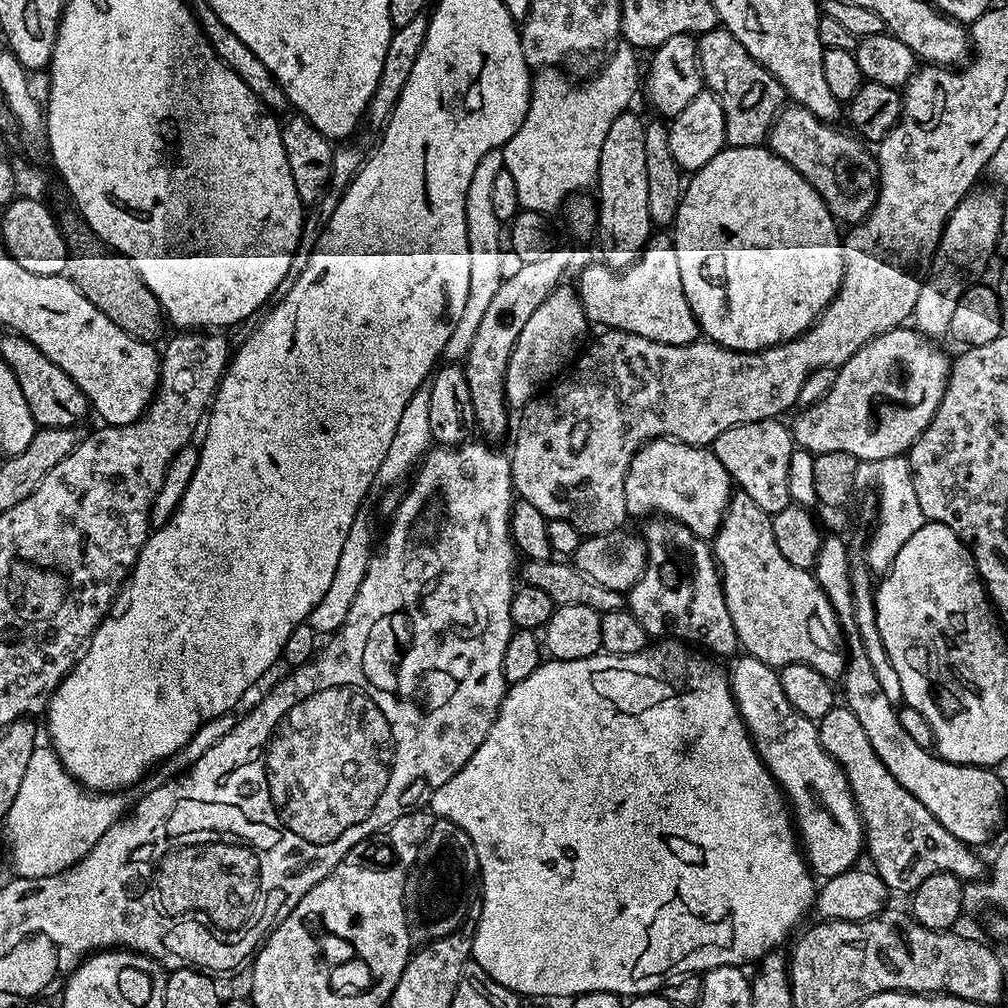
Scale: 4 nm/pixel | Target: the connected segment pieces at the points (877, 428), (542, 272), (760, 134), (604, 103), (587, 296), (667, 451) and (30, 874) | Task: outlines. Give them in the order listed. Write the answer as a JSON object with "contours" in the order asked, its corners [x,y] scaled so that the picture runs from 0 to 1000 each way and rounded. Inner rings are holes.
{"contours":[[[[894,323],[884,325],[883,328],[875,330],[874,333],[869,333],[862,341],[855,343],[855,347],[851,347],[851,351],[847,351],[847,355],[843,355],[829,369],[827,379],[823,383],[823,387],[814,394],[810,401],[803,401],[795,404],[794,410],[790,413],[790,418],[785,418],[784,428],[786,436],[797,447],[813,450],[815,448],[834,448],[835,450],[843,450],[849,453],[850,457],[868,458],[878,456],[884,452],[897,452],[905,439],[919,427],[919,423],[924,419],[929,407],[934,399],[934,393],[937,390],[937,384],[940,381],[940,370],[942,368],[941,354],[937,354],[937,349],[933,345],[928,345],[924,336],[918,335],[909,328],[905,323]]],[[[551,244],[539,257],[527,262],[520,262],[514,272],[502,276],[494,288],[474,322],[474,331],[466,339],[466,347],[458,358],[462,379],[466,385],[466,399],[470,403],[472,425],[481,438],[492,438],[500,433],[504,425],[504,408],[506,402],[500,392],[500,376],[507,349],[518,331],[519,324],[525,318],[530,308],[534,307],[541,296],[552,287],[561,276],[560,269],[567,262],[567,250],[563,246]]],[[[717,26],[705,28],[703,32],[693,33],[690,41],[690,60],[694,63],[694,78],[697,86],[709,93],[716,105],[716,113],[720,117],[719,144],[723,147],[755,146],[761,140],[762,130],[774,114],[774,108],[780,103],[780,92],[772,81],[772,77],[768,77],[766,72],[761,71],[742,53],[740,46],[736,46],[736,42],[732,42],[732,38],[728,38],[728,34],[724,34]]],[[[615,42],[606,52],[607,57],[600,62],[599,68],[576,87],[566,83],[555,66],[535,68],[527,76],[528,96],[524,99],[522,117],[498,148],[501,168],[506,177],[510,177],[510,185],[514,185],[517,207],[548,212],[564,196],[592,182],[601,132],[613,113],[624,110],[626,103],[623,102],[631,91],[633,95],[637,83],[637,63],[631,61],[632,49]]],[[[666,241],[640,245],[623,266],[608,268],[598,260],[590,260],[575,274],[573,291],[582,316],[600,326],[633,331],[649,339],[665,343],[691,340],[694,321],[685,308],[675,286],[671,247]]],[[[656,435],[644,437],[632,446],[623,463],[619,489],[624,513],[662,512],[664,516],[680,520],[690,532],[706,534],[718,515],[722,497],[728,491],[728,481],[716,458],[712,458],[701,443]]],[[[51,741],[35,742],[30,748],[30,756],[26,756],[26,772],[22,772],[22,780],[18,780],[18,788],[10,804],[2,812],[4,833],[12,840],[15,868],[25,873],[33,873],[53,869],[76,857],[97,835],[97,831],[101,831],[101,827],[105,827],[105,823],[109,823],[109,819],[113,819],[116,813],[124,809],[125,801],[123,802],[121,791],[119,788],[92,788],[63,763]]]]}

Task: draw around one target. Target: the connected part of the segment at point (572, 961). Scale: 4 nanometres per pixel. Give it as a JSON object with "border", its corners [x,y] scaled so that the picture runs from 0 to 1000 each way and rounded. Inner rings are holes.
{"border":[[[659,633],[659,634],[656,634],[656,635],[655,635],[655,636],[654,636],[654,637],[647,637],[647,638],[644,638],[644,640],[643,640],[643,642],[642,642],[642,643],[639,643],[639,644],[638,644],[638,645],[636,645],[636,647],[634,647],[634,648],[633,648],[633,649],[625,649],[625,650],[624,650],[624,651],[604,651],[604,650],[602,650],[602,649],[592,649],[592,650],[590,650],[590,651],[586,651],[586,652],[585,652],[585,653],[573,653],[573,654],[572,654],[572,655],[549,655],[549,654],[547,654],[547,653],[544,653],[544,654],[541,654],[541,655],[540,655],[540,656],[539,656],[539,657],[537,657],[537,659],[535,659],[535,660],[534,660],[534,662],[533,662],[533,663],[532,663],[532,664],[531,664],[531,665],[530,665],[530,669],[526,669],[526,670],[524,670],[524,672],[523,672],[523,673],[518,673],[518,677],[514,677],[514,678],[513,678],[513,679],[505,679],[505,680],[503,680],[503,683],[502,683],[502,686],[501,686],[501,688],[500,688],[500,691],[499,691],[499,692],[498,692],[498,696],[497,696],[497,697],[496,697],[496,703],[495,703],[495,704],[494,704],[494,706],[493,706],[493,708],[492,708],[492,711],[491,711],[491,712],[490,712],[490,716],[489,716],[489,717],[488,717],[488,719],[487,719],[487,720],[486,720],[486,724],[485,724],[485,725],[484,725],[484,727],[483,727],[483,728],[482,728],[482,732],[481,732],[481,733],[480,733],[480,735],[479,735],[479,736],[478,736],[478,740],[474,740],[474,744],[470,744],[470,748],[469,748],[469,749],[468,749],[468,751],[466,751],[466,752],[465,752],[465,754],[463,754],[463,756],[462,756],[462,757],[461,757],[461,758],[459,758],[459,759],[458,759],[458,761],[457,761],[457,762],[455,762],[455,764],[454,764],[454,765],[453,765],[453,766],[451,766],[451,767],[450,767],[450,769],[448,769],[448,770],[447,770],[447,772],[446,772],[446,773],[445,773],[445,774],[444,774],[444,775],[443,775],[443,776],[441,776],[441,778],[440,778],[440,779],[439,779],[439,780],[438,780],[438,781],[438,781],[438,782],[437,782],[437,783],[436,783],[436,784],[435,784],[435,785],[434,785],[434,786],[432,786],[432,787],[431,787],[431,788],[430,788],[430,789],[429,789],[429,793],[428,793],[428,795],[427,795],[427,806],[428,806],[428,808],[430,808],[430,810],[432,810],[432,811],[433,811],[433,812],[436,812],[436,813],[437,813],[437,813],[438,813],[438,814],[440,814],[440,815],[443,815],[443,816],[446,816],[446,817],[451,817],[451,818],[452,818],[452,820],[454,820],[454,821],[457,821],[457,822],[458,822],[458,823],[462,823],[462,827],[463,827],[463,828],[464,828],[464,833],[465,833],[465,834],[466,834],[466,836],[467,836],[467,837],[468,837],[468,838],[469,838],[469,839],[470,839],[470,843],[471,843],[471,844],[472,844],[472,847],[471,847],[471,851],[472,851],[472,855],[473,855],[473,858],[474,858],[474,869],[475,869],[475,872],[476,872],[476,873],[477,873],[477,874],[478,874],[478,893],[479,893],[479,889],[480,889],[480,898],[478,898],[478,899],[477,899],[477,901],[476,901],[476,914],[474,914],[474,915],[473,915],[473,917],[472,917],[472,925],[471,925],[471,924],[469,924],[469,925],[468,925],[468,926],[467,926],[467,931],[468,931],[468,946],[467,946],[467,951],[468,951],[468,952],[469,952],[469,953],[470,953],[470,956],[471,956],[471,952],[472,952],[472,956],[471,956],[471,959],[472,959],[472,960],[473,960],[473,961],[475,961],[475,963],[477,963],[477,964],[481,964],[481,965],[482,965],[482,967],[483,967],[483,968],[485,968],[485,969],[486,969],[486,970],[490,970],[490,974],[494,974],[494,975],[495,975],[495,976],[497,976],[497,977],[498,977],[498,978],[502,978],[502,979],[503,979],[503,980],[505,980],[505,981],[506,981],[506,983],[508,983],[508,984],[511,984],[511,985],[513,985],[513,986],[515,986],[515,987],[516,987],[516,988],[517,988],[517,989],[520,989],[520,990],[523,990],[523,988],[563,988],[563,989],[563,989],[563,990],[570,990],[570,989],[573,989],[573,988],[576,988],[576,987],[577,987],[577,986],[581,986],[581,985],[582,985],[582,984],[610,984],[610,985],[611,985],[611,987],[612,987],[612,988],[614,988],[614,989],[616,989],[616,990],[626,990],[626,989],[629,989],[629,988],[641,988],[641,987],[644,987],[644,986],[647,986],[647,985],[650,985],[650,984],[651,984],[651,983],[652,983],[652,982],[655,982],[655,981],[658,981],[658,980],[655,980],[655,979],[657,979],[657,978],[658,978],[658,976],[659,976],[659,972],[663,972],[663,971],[665,971],[665,970],[666,970],[666,968],[675,968],[675,967],[677,967],[677,966],[678,966],[678,964],[691,964],[691,966],[697,966],[697,965],[699,965],[699,964],[701,964],[701,963],[702,963],[702,961],[703,961],[703,960],[711,960],[711,959],[712,959],[712,958],[720,958],[720,957],[721,957],[721,956],[729,956],[729,957],[731,957],[731,958],[742,958],[742,955],[744,955],[744,954],[745,954],[745,952],[747,952],[747,954],[750,954],[750,953],[753,953],[753,952],[754,952],[754,951],[755,951],[755,949],[757,949],[757,948],[758,948],[758,947],[759,947],[759,945],[761,945],[761,944],[762,944],[762,943],[763,943],[763,942],[766,942],[766,941],[769,941],[769,940],[766,940],[766,939],[768,939],[768,938],[769,938],[769,937],[772,937],[772,936],[774,936],[774,935],[775,935],[775,934],[776,934],[776,933],[777,933],[777,931],[778,931],[778,928],[780,928],[780,927],[781,927],[781,925],[782,925],[782,924],[784,924],[784,923],[785,923],[785,921],[786,921],[786,920],[788,920],[788,919],[789,919],[789,917],[790,917],[790,916],[792,916],[792,915],[793,915],[793,913],[794,913],[794,912],[796,912],[796,911],[797,911],[797,909],[798,909],[798,908],[800,908],[800,907],[801,907],[801,905],[804,905],[804,902],[805,902],[805,901],[806,901],[806,900],[807,900],[807,897],[808,897],[808,894],[809,894],[809,891],[810,891],[810,889],[811,889],[811,884],[812,884],[812,881],[811,881],[811,878],[810,878],[810,877],[808,877],[808,878],[806,878],[806,873],[807,873],[807,874],[808,874],[808,869],[807,869],[807,866],[806,866],[806,865],[805,865],[805,864],[804,864],[804,862],[803,862],[803,860],[802,860],[802,858],[801,858],[801,856],[800,856],[800,854],[799,854],[799,852],[798,852],[798,850],[797,850],[797,848],[796,848],[796,845],[795,845],[795,842],[794,842],[794,841],[793,841],[793,840],[792,840],[792,829],[791,829],[791,826],[790,826],[790,825],[789,825],[789,824],[788,824],[788,813],[787,813],[787,811],[786,811],[786,810],[785,810],[785,809],[784,809],[784,802],[783,802],[783,799],[782,799],[782,798],[781,798],[781,797],[780,797],[780,791],[779,791],[779,789],[778,789],[778,787],[777,787],[777,786],[775,786],[775,784],[774,784],[774,779],[773,779],[773,778],[771,778],[771,777],[770,777],[770,774],[769,774],[769,772],[767,772],[767,770],[766,770],[766,769],[765,769],[765,768],[764,768],[764,767],[762,767],[762,761],[761,761],[761,760],[759,760],[759,758],[758,758],[758,757],[756,757],[756,756],[755,756],[755,755],[754,755],[754,750],[753,750],[753,749],[752,749],[752,747],[751,747],[751,746],[750,746],[750,739],[749,739],[749,738],[747,738],[747,736],[746,736],[746,732],[745,732],[745,730],[743,730],[743,729],[742,729],[742,721],[741,721],[741,720],[740,720],[740,719],[738,719],[738,713],[736,713],[736,712],[735,712],[735,711],[734,711],[734,706],[733,706],[733,704],[732,704],[732,703],[731,703],[731,702],[730,702],[730,694],[729,694],[729,692],[728,692],[728,691],[727,691],[727,690],[726,690],[726,680],[725,680],[725,678],[724,678],[724,675],[723,675],[723,672],[722,672],[722,671],[721,671],[721,670],[720,670],[720,667],[719,667],[719,664],[718,664],[718,667],[717,667],[717,665],[716,665],[716,664],[714,664],[714,663],[713,663],[713,661],[712,661],[712,660],[710,660],[710,659],[705,659],[705,657],[706,657],[706,658],[710,658],[710,657],[707,657],[707,656],[706,656],[706,655],[705,655],[705,654],[703,654],[703,652],[702,652],[702,651],[701,651],[701,650],[698,650],[698,649],[695,649],[695,648],[694,648],[694,647],[693,647],[693,646],[690,646],[690,645],[688,645],[688,644],[687,644],[687,643],[686,643],[686,642],[684,642],[684,640],[683,640],[683,639],[682,639],[682,638],[679,638],[679,637],[676,637],[676,636],[674,636],[674,635],[668,635],[668,634],[666,634],[666,633]]]}

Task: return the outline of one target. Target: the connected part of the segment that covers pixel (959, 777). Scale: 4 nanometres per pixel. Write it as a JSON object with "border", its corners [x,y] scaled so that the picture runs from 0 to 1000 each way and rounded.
{"border":[[[849,629],[841,635],[836,675],[836,701],[843,703],[847,712],[855,716],[855,724],[859,724],[859,732],[863,732],[863,740],[867,740],[867,748],[871,748],[875,760],[879,760],[889,775],[907,788],[907,792],[911,792],[911,796],[915,796],[915,800],[919,800],[919,804],[923,804],[946,831],[961,839],[978,836],[996,813],[996,778],[984,767],[987,765],[980,760],[943,758],[922,743],[911,740],[911,736],[895,724],[887,695],[879,692],[879,685],[875,685],[875,677],[871,677],[871,669],[867,669],[867,661],[863,661],[863,653]]]}

